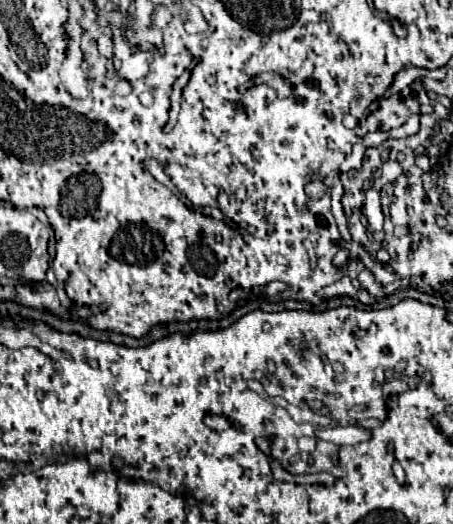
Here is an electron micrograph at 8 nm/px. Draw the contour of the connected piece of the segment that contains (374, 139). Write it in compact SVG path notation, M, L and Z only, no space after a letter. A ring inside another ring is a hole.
M377 130L375 132L372 133L368 133L364 139L363 139L363 143L366 147L378 147L380 146L385 140L387 140L388 133L382 130ZM379 133L383 133L383 137L382 135L380 135Z

